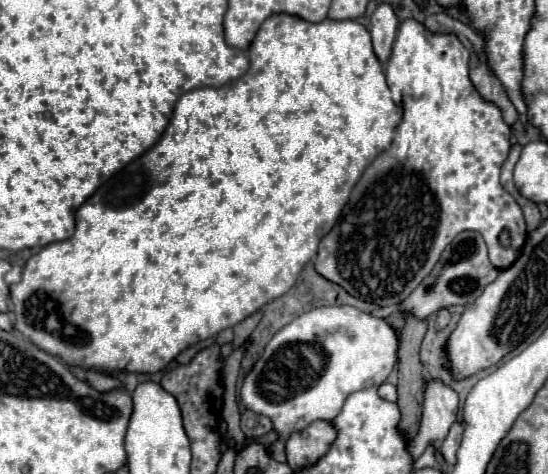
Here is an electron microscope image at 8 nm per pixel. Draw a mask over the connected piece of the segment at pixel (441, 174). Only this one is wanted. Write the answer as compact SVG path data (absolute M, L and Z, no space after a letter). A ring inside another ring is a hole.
M403 21L387 61L385 77L395 103L403 111L401 123L395 127L391 147L361 175L339 221L321 239L315 259L315 271L321 277L341 285L349 295L381 307L405 301L461 231L469 229L483 235L491 263L497 269L507 269L519 257L527 239L521 207L517 207L517 201L499 183L499 171L511 147L511 127L503 121L501 109L495 103L477 95L469 79L469 51L463 43L455 35L429 33L417 21ZM503 227L511 231L511 247L507 249L497 241Z

